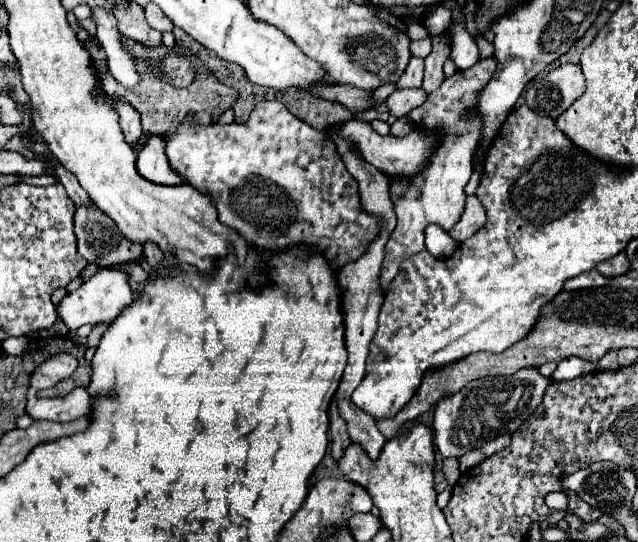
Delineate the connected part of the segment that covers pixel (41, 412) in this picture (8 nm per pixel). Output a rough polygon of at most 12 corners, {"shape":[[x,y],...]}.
{"shape":[[85,386],[63,398],[29,396],[33,420],[69,422],[93,412]]}

